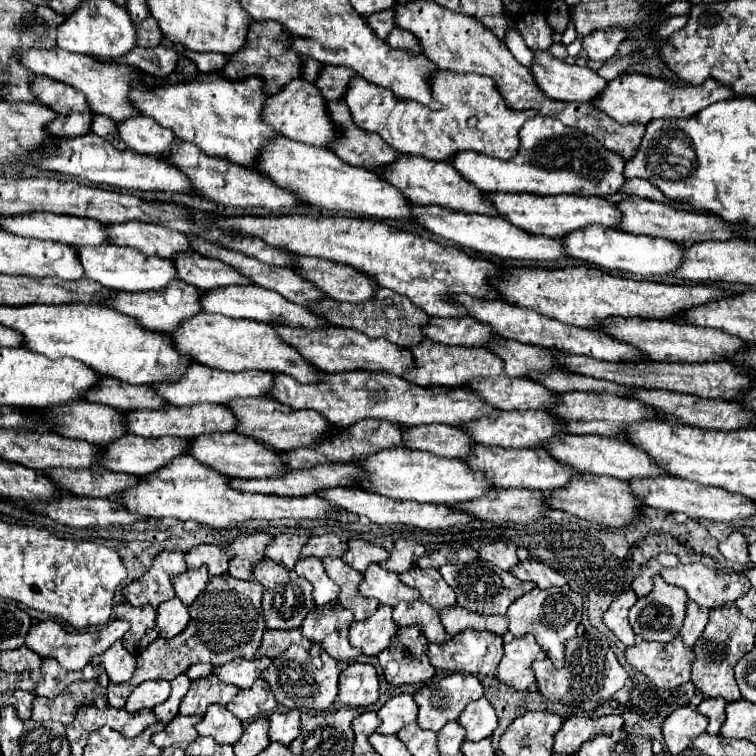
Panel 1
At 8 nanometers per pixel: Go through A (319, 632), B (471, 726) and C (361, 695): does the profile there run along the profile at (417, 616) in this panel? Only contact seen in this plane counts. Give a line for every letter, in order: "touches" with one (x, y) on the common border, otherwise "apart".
A: apart
B: apart
C: apart

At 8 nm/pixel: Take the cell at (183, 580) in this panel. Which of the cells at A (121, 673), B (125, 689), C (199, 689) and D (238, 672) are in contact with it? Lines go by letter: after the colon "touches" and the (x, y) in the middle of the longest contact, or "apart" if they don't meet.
A: apart
B: touches (200, 592)
C: apart
D: apart

